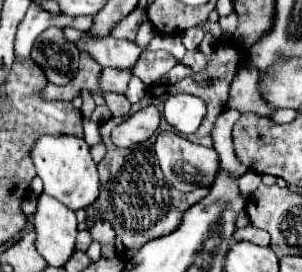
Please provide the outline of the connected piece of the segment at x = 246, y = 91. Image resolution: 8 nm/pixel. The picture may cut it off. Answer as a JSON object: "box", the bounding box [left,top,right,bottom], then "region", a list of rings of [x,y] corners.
{"box":[227,65,275,117],"region":[[[241,65],[239,71],[235,73],[235,79],[231,81],[231,91],[229,91],[229,103],[227,107],[237,109],[241,113],[259,113],[265,117],[271,117],[275,109],[267,105],[267,101],[259,95],[257,91],[257,71],[249,65]]]}

